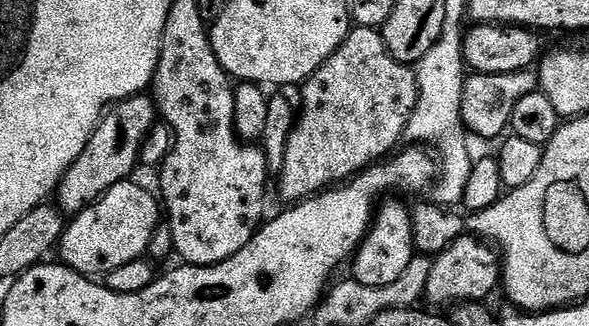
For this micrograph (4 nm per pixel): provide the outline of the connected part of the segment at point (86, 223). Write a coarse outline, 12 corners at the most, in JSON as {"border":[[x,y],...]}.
{"border":[[118,182],[62,234],[61,261],[104,276],[139,261],[160,202]]}

